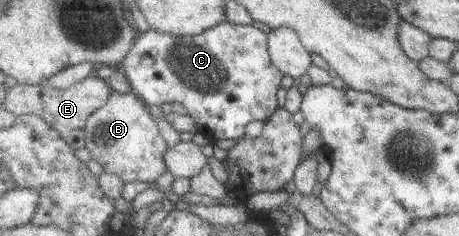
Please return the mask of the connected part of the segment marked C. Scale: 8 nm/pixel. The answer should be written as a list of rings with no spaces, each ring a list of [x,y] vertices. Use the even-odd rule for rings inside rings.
[[[224,22],[202,35],[175,36],[150,29],[141,34],[135,48],[120,65],[131,82],[133,91],[149,106],[180,103],[195,118],[202,135],[211,140],[237,140],[245,137],[245,127],[253,121],[267,123],[279,107],[277,91],[284,74],[273,64],[269,54],[269,33],[253,25]]]

